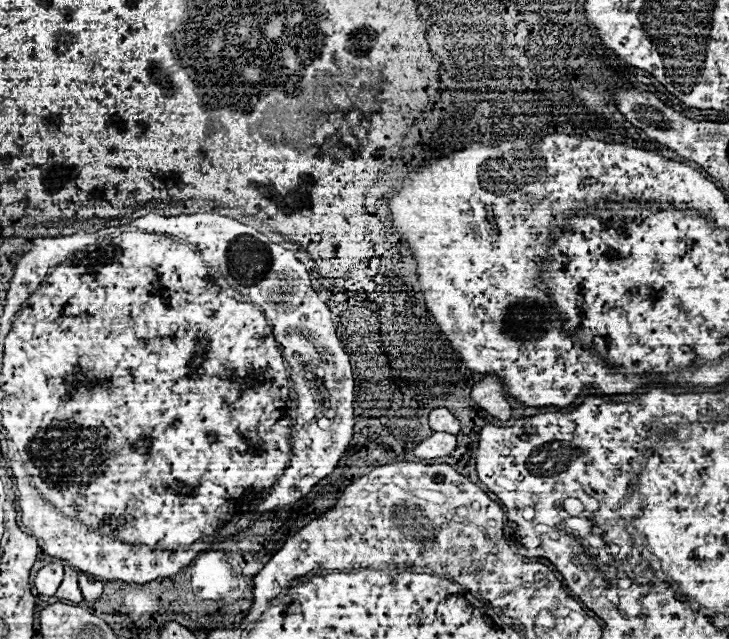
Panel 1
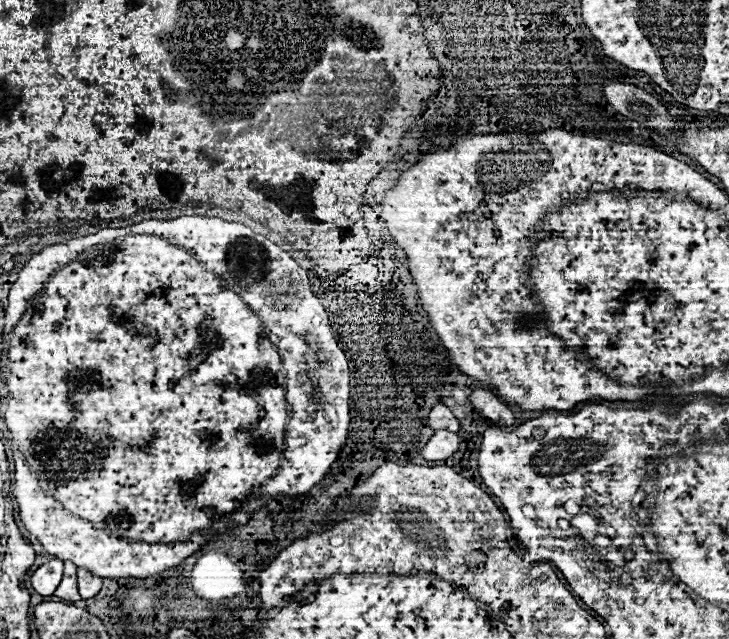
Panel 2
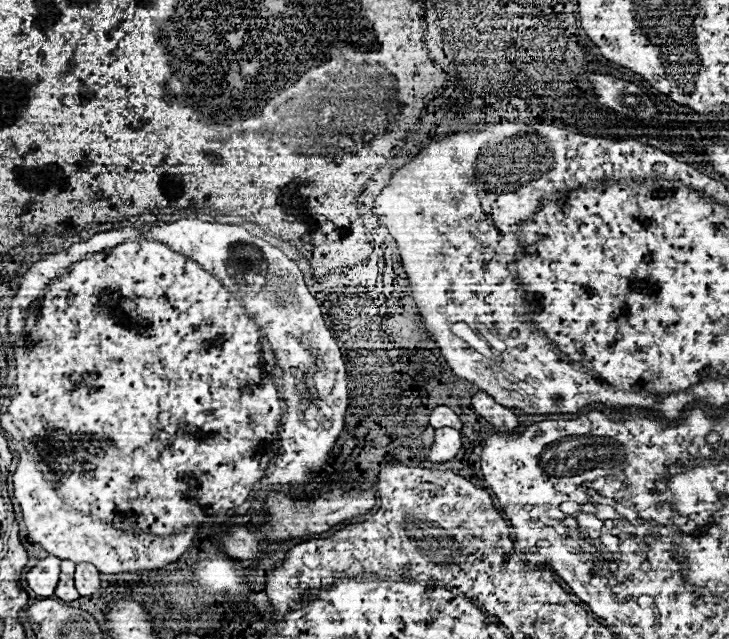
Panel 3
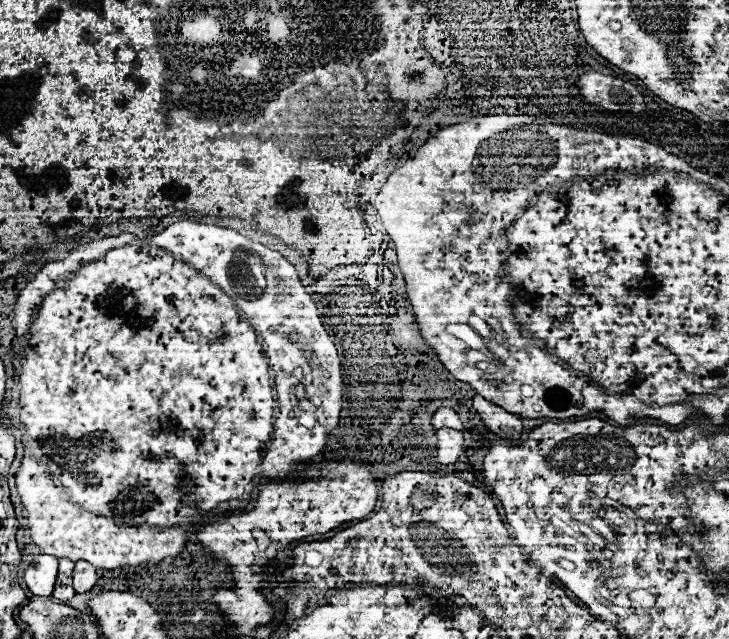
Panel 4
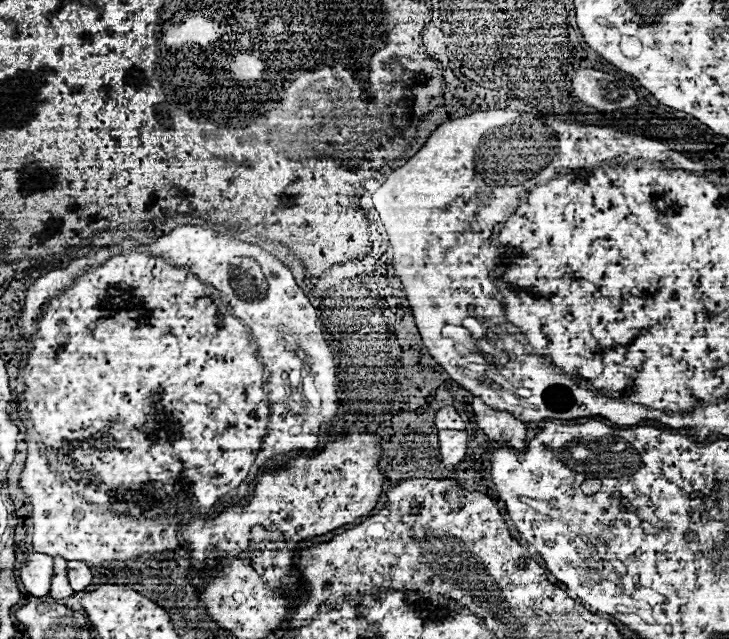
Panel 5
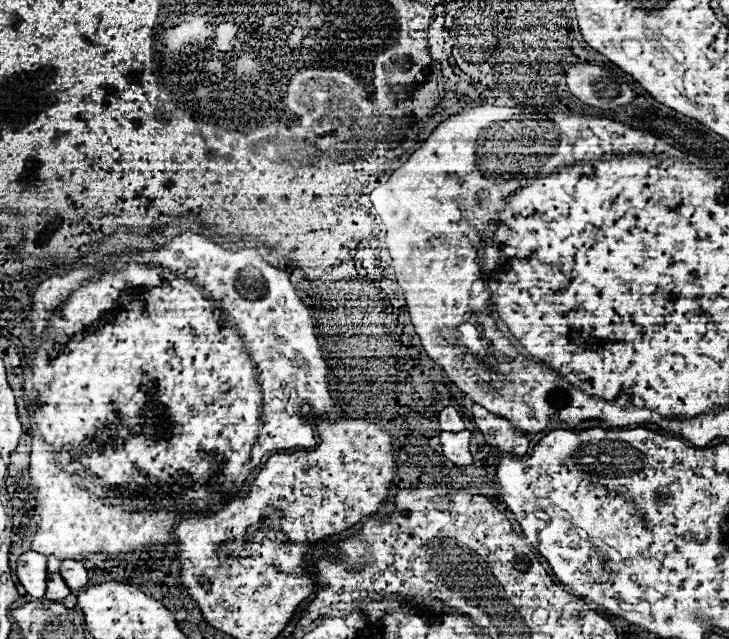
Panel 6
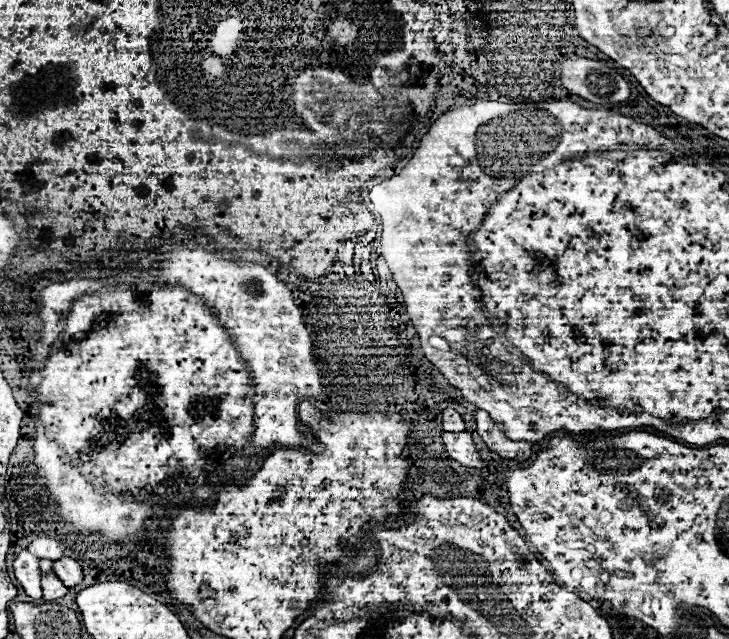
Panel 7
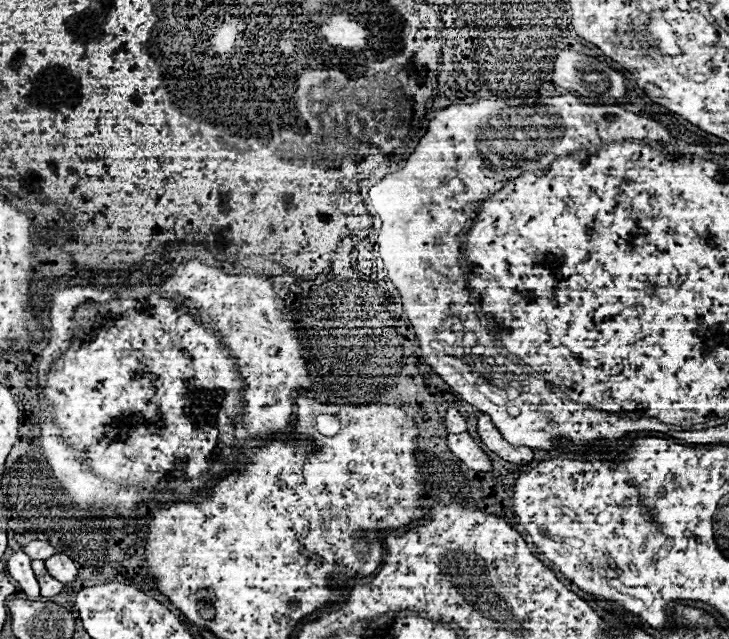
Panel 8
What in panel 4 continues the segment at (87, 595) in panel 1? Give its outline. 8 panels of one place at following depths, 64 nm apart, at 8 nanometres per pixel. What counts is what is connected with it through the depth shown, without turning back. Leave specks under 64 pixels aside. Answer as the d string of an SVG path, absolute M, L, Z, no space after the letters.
M84 560L74 562L74 576L72 576L72 584L74 590L78 594L90 592L96 586L96 568L92 568L92 564L84 564Z

